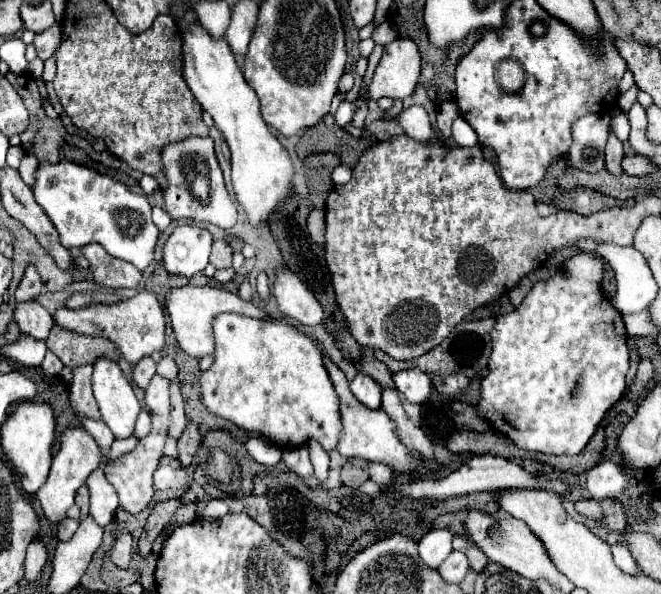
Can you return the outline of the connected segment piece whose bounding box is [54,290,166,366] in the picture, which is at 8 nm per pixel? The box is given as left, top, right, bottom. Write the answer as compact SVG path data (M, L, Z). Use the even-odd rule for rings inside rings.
M142 290L134 298L122 300L118 304L94 304L78 310L58 308L54 312L54 322L64 330L72 330L86 336L104 336L112 340L130 366L134 366L140 358L150 356L152 352L164 348L164 334L166 334L164 314L158 298L148 290Z

